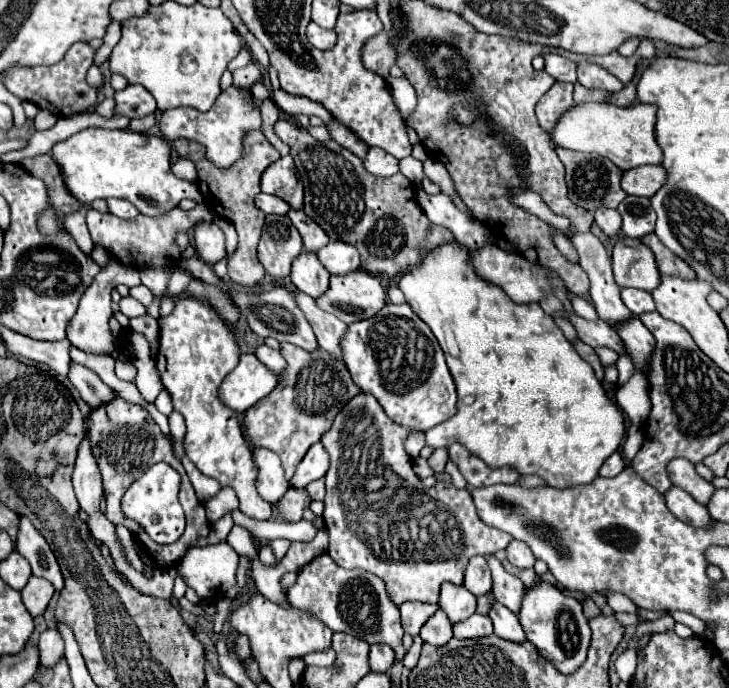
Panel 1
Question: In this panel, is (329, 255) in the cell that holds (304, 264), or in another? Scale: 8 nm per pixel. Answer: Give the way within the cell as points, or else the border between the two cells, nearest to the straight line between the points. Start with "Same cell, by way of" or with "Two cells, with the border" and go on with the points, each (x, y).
Two cells, with the border (316, 252), (317, 259), (319, 259), (321, 265), (323, 265), (323, 267), (325, 267), (325, 269), (327, 269), (327, 271), (332, 276)

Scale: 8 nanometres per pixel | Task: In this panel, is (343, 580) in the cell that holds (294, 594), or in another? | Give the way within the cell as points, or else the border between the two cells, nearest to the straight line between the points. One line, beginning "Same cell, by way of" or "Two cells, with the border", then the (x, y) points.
Same cell, by way of (296, 595), (323, 592)

